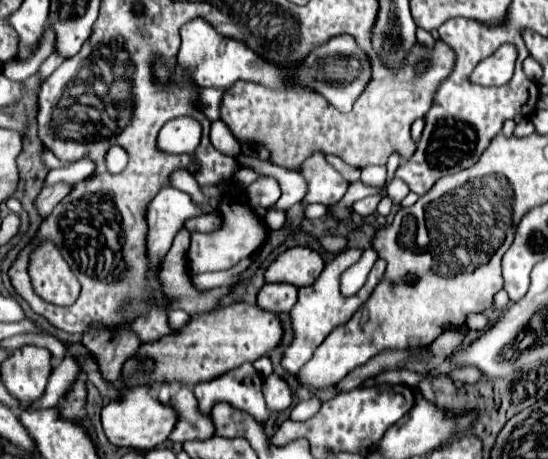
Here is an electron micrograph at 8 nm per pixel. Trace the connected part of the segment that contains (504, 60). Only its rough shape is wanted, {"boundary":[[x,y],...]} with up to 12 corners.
{"boundary":[[503,45],[471,73],[479,85],[505,85],[515,47]]}

